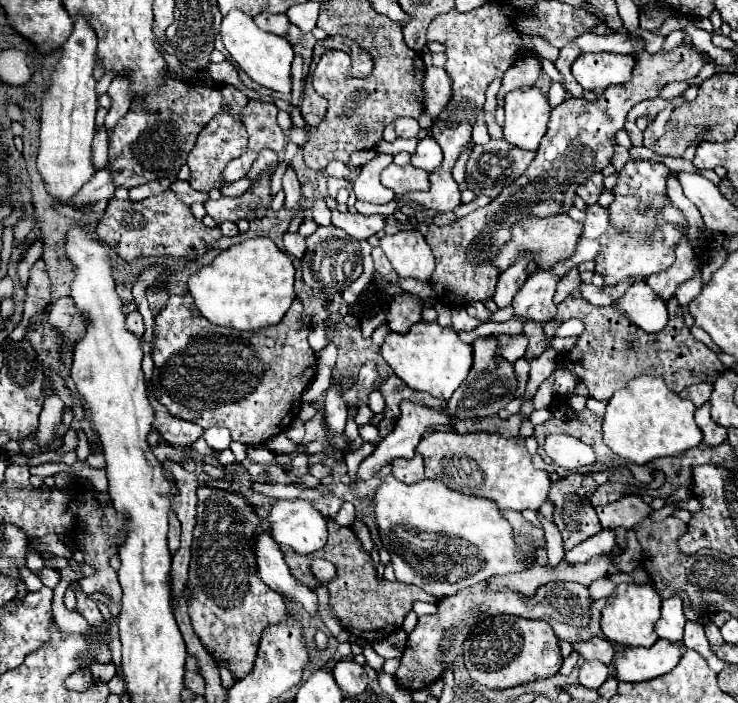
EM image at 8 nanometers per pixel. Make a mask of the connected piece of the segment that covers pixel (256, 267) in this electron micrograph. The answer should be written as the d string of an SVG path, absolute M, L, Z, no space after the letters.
M256 236L222 250L210 264L192 274L188 292L200 314L212 324L236 330L260 330L280 322L294 302L294 266L270 238Z

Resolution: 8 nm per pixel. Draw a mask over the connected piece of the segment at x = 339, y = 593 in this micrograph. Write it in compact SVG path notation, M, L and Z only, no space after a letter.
M328 518L326 548L320 548L312 554L306 554L306 556L290 554L290 556L284 556L284 558L286 558L286 564L292 572L292 576L296 576L296 580L300 578L302 584L308 584L308 588L318 586L318 580L310 572L310 562L314 558L324 558L324 560L328 560L336 566L336 570L338 570L336 578L328 584L330 614L340 620L344 630L348 630L350 634L354 634L356 638L362 638L366 642L386 640L388 634L394 634L402 626L404 616L412 610L414 602L418 602L418 600L420 602L434 602L434 598L430 594L426 594L424 590L410 586L410 584L388 582L388 580L382 580L382 584L378 584L376 582L376 570L372 568L372 560L364 552L356 534L350 528L338 526L332 518Z

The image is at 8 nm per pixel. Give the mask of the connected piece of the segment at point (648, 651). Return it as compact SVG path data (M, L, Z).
M658 638L652 648L626 648L616 656L616 672L622 682L644 682L668 674L680 662L680 646Z

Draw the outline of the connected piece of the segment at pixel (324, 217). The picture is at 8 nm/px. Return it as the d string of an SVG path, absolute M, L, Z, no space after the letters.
M318 199L312 206L313 219L321 226L331 224L331 210L323 199Z

